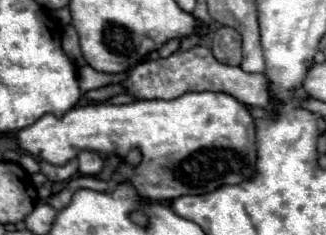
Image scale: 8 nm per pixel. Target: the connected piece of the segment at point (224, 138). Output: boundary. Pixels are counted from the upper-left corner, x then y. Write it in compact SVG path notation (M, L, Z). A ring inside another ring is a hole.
M189 92L175 100L135 100L131 104L87 104L71 108L65 116L57 118L53 114L45 114L35 124L19 130L19 146L27 150L31 156L47 160L51 164L65 164L75 158L81 150L93 150L101 156L117 154L121 164L113 174L115 182L131 180L137 188L139 196L149 200L175 200L185 194L207 194L217 190L219 186L231 186L245 182L255 176L257 166L257 138L255 138L255 118L245 104L237 98L231 98L223 92ZM131 148L139 148L143 154L143 162L137 168L131 168L125 162L125 156Z

